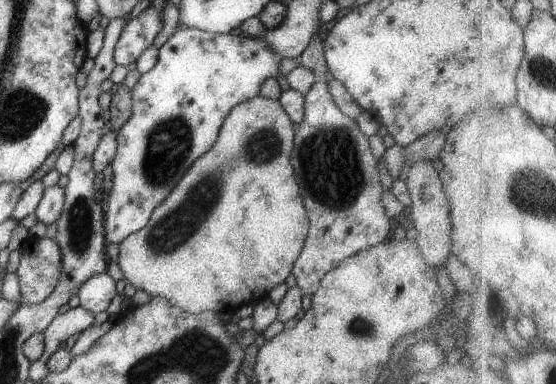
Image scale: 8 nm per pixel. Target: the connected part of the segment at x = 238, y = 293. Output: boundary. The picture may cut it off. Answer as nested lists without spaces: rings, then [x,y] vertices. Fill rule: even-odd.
[[[259,94],[235,104],[222,121],[213,145],[204,154],[196,158],[186,169],[186,172],[172,187],[168,196],[151,212],[148,222],[140,230],[129,234],[117,244],[119,251],[116,261],[122,271],[123,277],[128,280],[128,283],[135,289],[140,288],[140,290],[150,294],[152,297],[165,298],[172,306],[177,306],[190,314],[204,311],[212,311],[217,314],[223,311],[233,312],[241,304],[256,304],[262,298],[268,297],[268,293],[278,283],[284,281],[286,276],[291,274],[293,262],[302,248],[307,230],[309,229],[306,209],[304,208],[302,197],[298,194],[298,188],[296,188],[292,166],[288,162],[293,145],[293,134],[296,129],[294,125],[278,101],[264,98]],[[214,180],[218,182],[218,188],[216,188],[216,202],[212,202],[212,206],[210,206],[210,222],[212,222],[212,228],[208,228],[208,196],[214,192],[214,188],[212,188]]]

